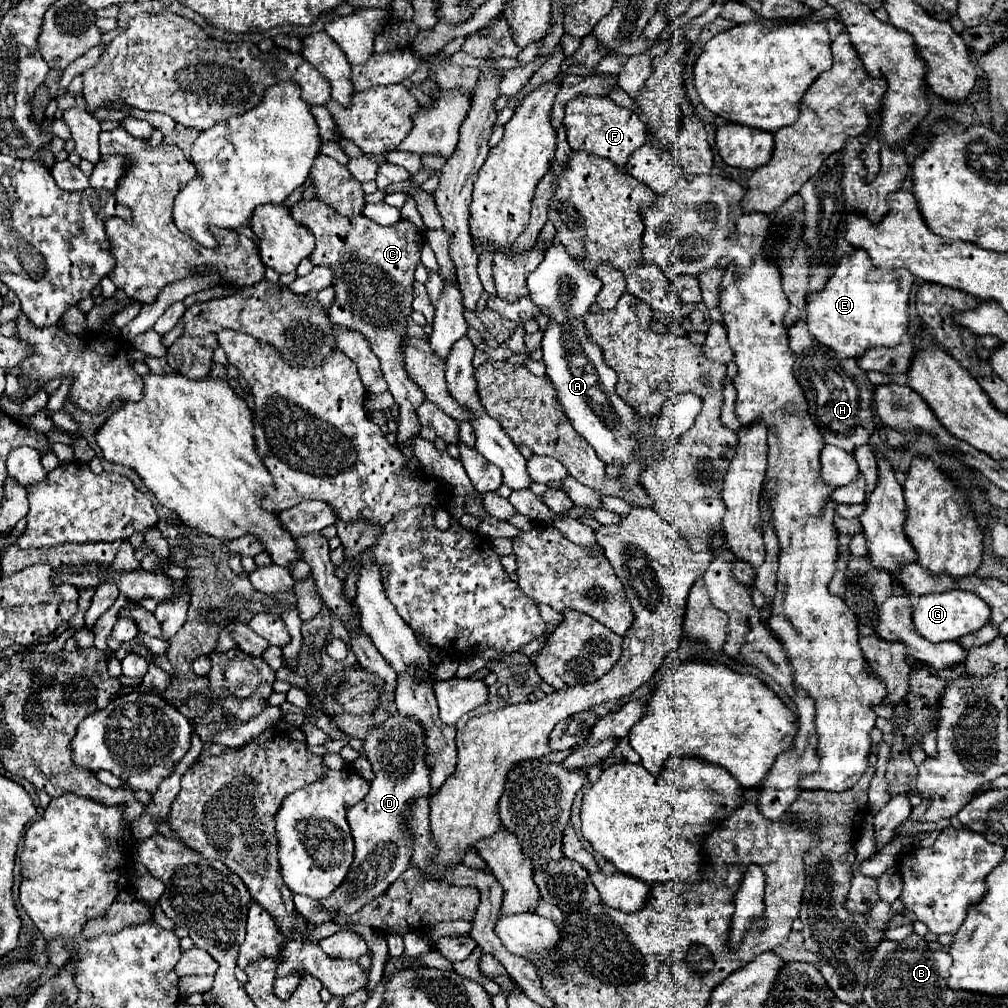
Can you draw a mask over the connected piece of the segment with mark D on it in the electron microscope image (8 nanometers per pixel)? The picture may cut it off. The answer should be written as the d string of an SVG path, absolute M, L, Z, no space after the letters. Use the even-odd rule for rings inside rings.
M394 714L388 716L386 722L370 726L364 738L364 758L372 764L374 780L370 782L370 792L366 798L348 810L348 824L352 828L356 854L350 866L350 872L342 886L334 892L334 896L318 902L314 898L294 894L296 912L300 912L310 924L330 922L330 912L342 910L344 914L352 914L366 900L382 894L406 868L412 864L414 854L414 834L406 830L406 820L412 814L412 806L418 798L426 798L430 794L430 764L426 762L426 734L418 734L418 720ZM322 904L322 910L316 906Z

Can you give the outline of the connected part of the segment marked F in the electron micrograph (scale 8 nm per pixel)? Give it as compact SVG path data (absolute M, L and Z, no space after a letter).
M578 96L566 104L564 128L572 150L584 150L596 156L610 158L618 168L624 168L628 156L648 140L646 124L636 112L618 106L608 96Z

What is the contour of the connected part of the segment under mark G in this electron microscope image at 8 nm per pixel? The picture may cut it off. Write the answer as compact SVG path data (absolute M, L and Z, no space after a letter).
M948 590L940 594L926 594L920 596L914 604L912 612L914 628L920 636L932 642L944 642L944 640L958 640L960 636L966 636L970 632L976 632L990 620L990 606L982 602L978 596L966 590Z

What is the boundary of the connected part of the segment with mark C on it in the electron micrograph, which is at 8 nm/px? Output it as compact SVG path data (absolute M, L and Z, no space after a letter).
M318 198L300 200L290 208L290 214L316 236L316 248L310 254L312 264L330 266L336 274L336 302L328 310L330 320L362 332L372 344L372 352L382 362L382 374L388 382L388 390L400 408L396 446L406 458L404 468L410 474L424 472L422 462L412 450L412 440L420 434L416 408L424 402L424 396L422 390L406 376L404 356L400 350L406 334L406 318L412 314L412 282L416 264L420 262L420 246L424 244L424 236L406 220L386 228L366 216L342 216Z

